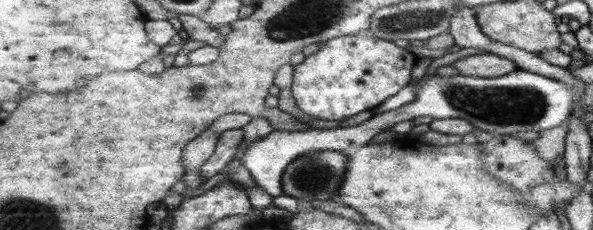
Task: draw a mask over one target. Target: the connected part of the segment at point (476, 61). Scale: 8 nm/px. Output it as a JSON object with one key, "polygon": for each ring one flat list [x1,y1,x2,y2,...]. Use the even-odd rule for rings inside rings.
{"polygon":[[499,54,467,56,454,63,461,75,479,78,499,78,519,70,519,64]]}

